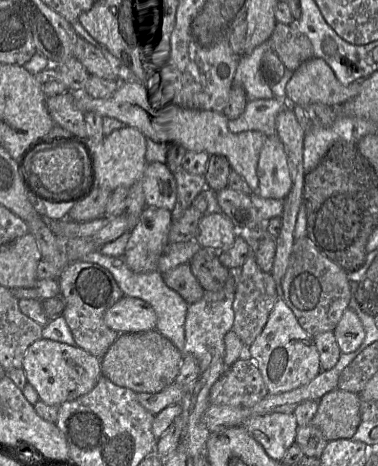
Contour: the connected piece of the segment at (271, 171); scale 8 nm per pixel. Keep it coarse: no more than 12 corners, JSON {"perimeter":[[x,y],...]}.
{"perimeter":[[276,133],[265,140],[257,164],[262,198],[284,200],[292,178]]}

